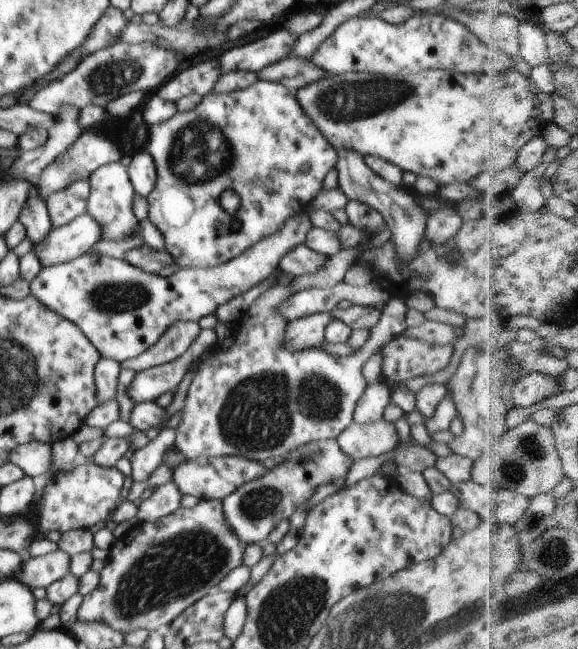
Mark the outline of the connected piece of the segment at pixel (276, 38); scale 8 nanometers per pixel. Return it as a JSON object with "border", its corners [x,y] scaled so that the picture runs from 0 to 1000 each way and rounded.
{"border":[[[476,43],[464,55],[417,65],[386,83],[377,85],[384,112],[422,109],[445,112],[472,96],[502,83],[512,59],[497,46]]]}

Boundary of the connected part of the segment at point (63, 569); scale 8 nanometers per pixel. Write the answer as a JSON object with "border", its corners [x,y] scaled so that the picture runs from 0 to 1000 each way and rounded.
{"border":[[[107,846],[67,858],[43,857],[36,878],[22,886],[38,895],[52,909],[55,906],[83,906],[123,881],[123,857]]]}

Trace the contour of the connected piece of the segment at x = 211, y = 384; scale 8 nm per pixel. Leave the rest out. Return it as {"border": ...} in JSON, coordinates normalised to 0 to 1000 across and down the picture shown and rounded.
{"border":[[[495,422],[474,444],[436,465],[408,495],[403,532],[396,538],[372,538],[367,552],[349,561],[336,579],[320,613],[317,647],[304,658],[301,684],[322,707],[407,703],[446,713],[498,701],[516,689],[552,678],[581,676],[611,649],[618,619],[637,593],[625,575],[625,564],[664,532],[696,516],[706,504],[701,498],[701,461],[696,453],[685,453],[666,468],[654,499],[640,508],[630,532],[606,549],[576,550],[561,542],[555,533],[498,538],[490,521],[502,495],[486,488],[479,475],[505,453],[500,444],[503,428]]]}

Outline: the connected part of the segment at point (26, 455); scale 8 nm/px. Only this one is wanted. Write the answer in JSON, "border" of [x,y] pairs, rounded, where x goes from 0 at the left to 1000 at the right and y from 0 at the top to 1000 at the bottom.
{"border":[[[55,680],[28,689],[12,706],[33,718],[48,735],[78,732],[88,716],[88,686]]]}

